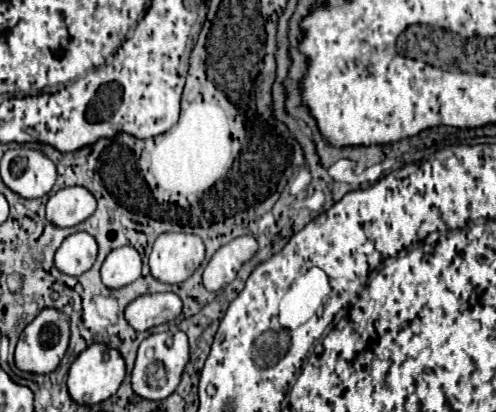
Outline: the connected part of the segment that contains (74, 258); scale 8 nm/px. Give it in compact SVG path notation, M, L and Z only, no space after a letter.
M80 231L68 235L62 241L60 249L56 251L54 263L66 275L82 275L94 265L96 253L98 253L96 239L86 231Z

